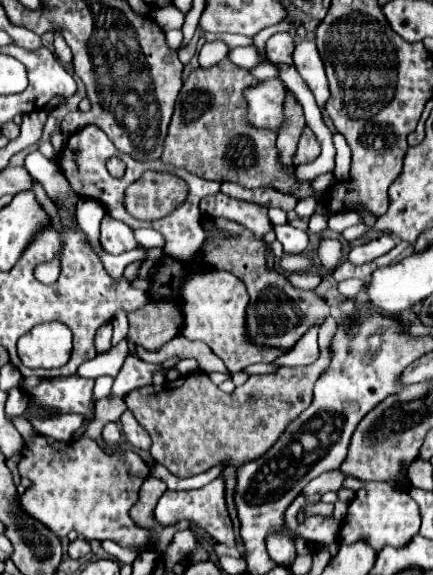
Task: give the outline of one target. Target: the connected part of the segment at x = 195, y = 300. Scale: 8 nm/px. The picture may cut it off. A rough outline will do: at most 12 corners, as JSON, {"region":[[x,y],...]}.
{"region":[[220,269],[182,283],[182,335],[238,373],[284,347],[250,341],[248,291]]}

